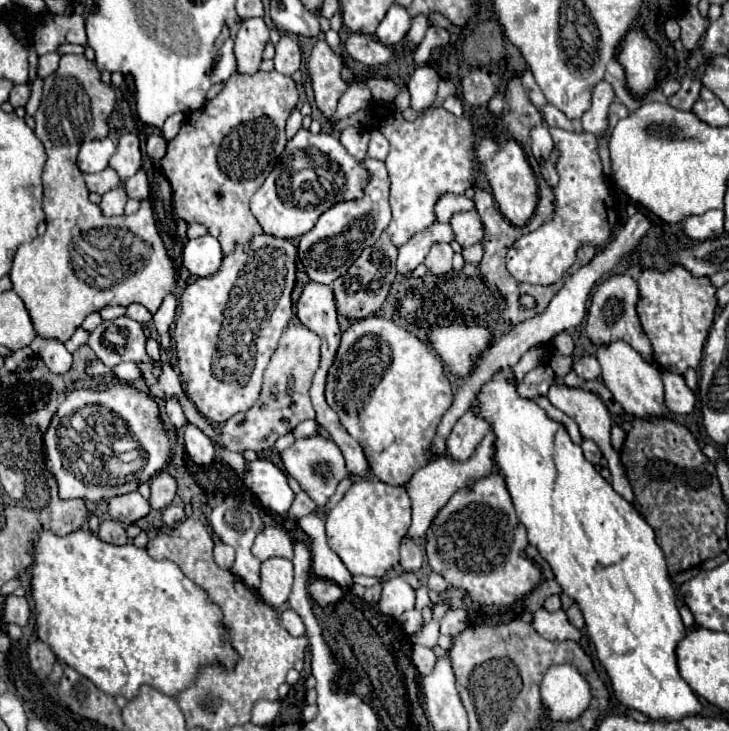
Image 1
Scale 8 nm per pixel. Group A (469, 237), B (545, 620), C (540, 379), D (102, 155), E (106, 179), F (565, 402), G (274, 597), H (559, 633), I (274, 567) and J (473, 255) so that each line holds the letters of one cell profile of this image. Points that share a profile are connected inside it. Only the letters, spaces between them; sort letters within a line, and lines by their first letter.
A
B H
C
D
E
F
G I
J

